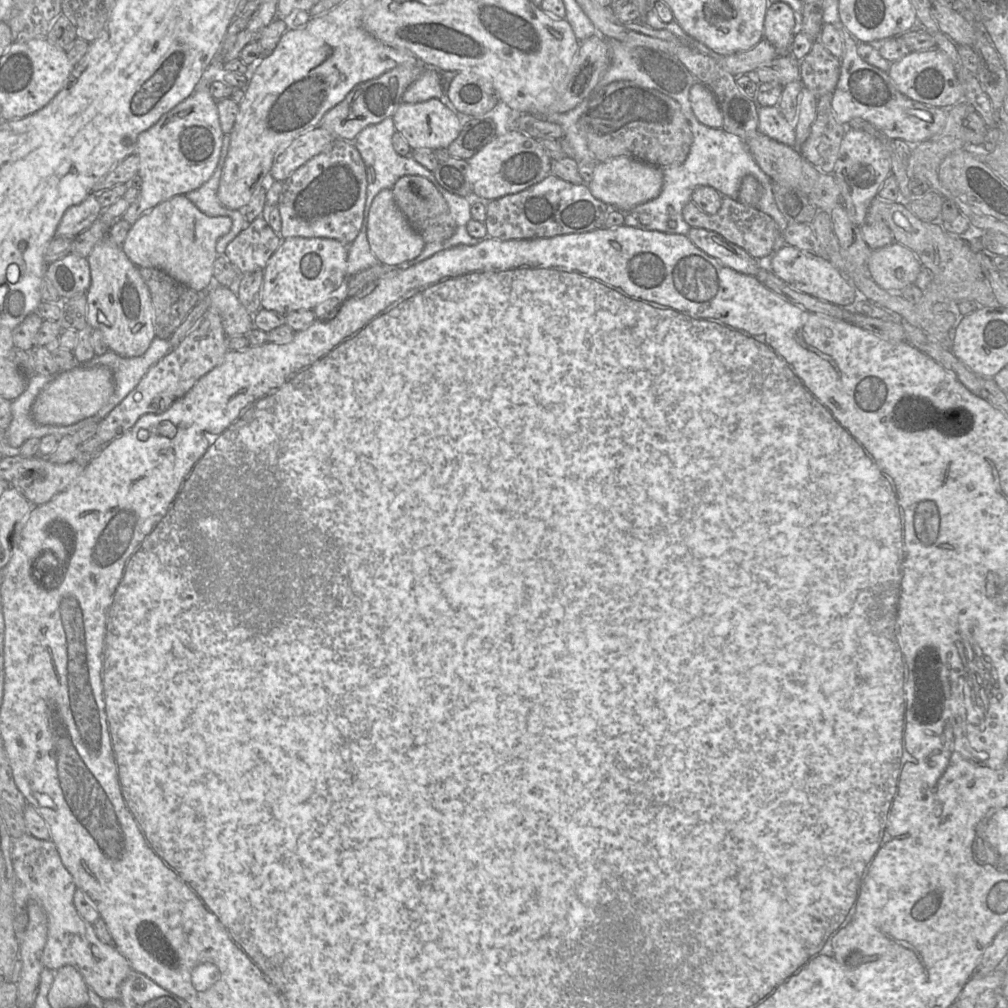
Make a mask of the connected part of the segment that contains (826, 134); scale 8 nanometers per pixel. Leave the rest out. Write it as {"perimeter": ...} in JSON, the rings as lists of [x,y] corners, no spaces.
{"perimeter":[[[833,93],[818,98],[816,119],[810,134],[798,149],[819,171],[833,173],[846,127],[837,122],[832,109]]]}

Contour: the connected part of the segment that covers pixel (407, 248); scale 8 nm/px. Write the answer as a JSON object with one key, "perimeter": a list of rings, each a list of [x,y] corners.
{"perimeter":[[[383,189],[374,197],[369,210],[366,233],[372,253],[379,263],[388,266],[398,266],[415,259],[425,247],[422,237],[410,227],[398,208],[392,189]]]}

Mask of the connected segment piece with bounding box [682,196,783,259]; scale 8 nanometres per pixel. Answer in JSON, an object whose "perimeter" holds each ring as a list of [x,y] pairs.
{"perimeter":[[[723,197],[721,207],[714,215],[704,213],[689,201],[682,210],[682,216],[690,227],[714,231],[727,241],[744,249],[755,259],[771,257],[783,243],[783,235],[771,216],[730,197]]]}

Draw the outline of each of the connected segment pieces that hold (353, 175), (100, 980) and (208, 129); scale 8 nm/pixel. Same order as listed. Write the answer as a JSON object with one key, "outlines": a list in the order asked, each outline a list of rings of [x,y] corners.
{"outlines":[[[[334,140],[325,151],[307,161],[283,181],[277,204],[281,217],[281,238],[330,238],[350,245],[362,227],[366,190],[365,164],[353,141]]],[[[25,834],[13,839],[11,857],[15,873],[16,911],[25,911],[28,902],[33,900],[41,905],[47,916],[47,940],[40,958],[43,967],[57,971],[71,965],[80,972],[87,986],[103,1000],[119,1000],[121,985],[132,968],[115,944],[100,941],[93,924],[85,921],[76,911],[73,896],[77,886],[63,865],[54,842]]],[[[244,17],[232,20],[218,54],[203,72],[193,93],[164,114],[153,126],[139,134],[135,154],[139,158],[138,175],[142,179],[140,195],[121,217],[130,225],[159,203],[198,189],[212,176],[219,161],[223,132],[219,122],[217,101],[210,94],[209,88],[216,78],[220,78],[224,54],[233,47],[237,34],[246,27],[248,20],[249,18]]]]}

